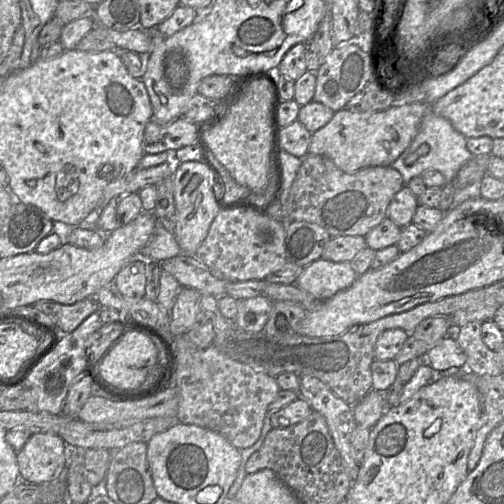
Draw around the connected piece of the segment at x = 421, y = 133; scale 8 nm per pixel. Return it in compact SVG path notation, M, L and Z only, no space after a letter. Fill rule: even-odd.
M431 113L422 118L418 133L410 145L390 166L400 172L405 185L407 185L412 178L421 176L421 174L427 170L439 171L445 177L446 184L453 185L453 180L459 169L472 157L473 154L466 147L466 138L457 132L447 119ZM422 144L429 146L429 152L419 157L413 164L406 165L406 158L416 152Z

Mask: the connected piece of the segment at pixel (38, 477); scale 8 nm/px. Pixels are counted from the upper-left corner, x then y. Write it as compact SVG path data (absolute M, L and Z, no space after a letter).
M34 433L17 452L22 481L41 484L64 475L70 448L59 436Z

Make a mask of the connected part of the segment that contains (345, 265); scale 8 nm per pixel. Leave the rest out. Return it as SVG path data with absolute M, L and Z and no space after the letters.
M320 258L305 266L294 284L317 300L326 300L350 287L357 277L350 262L333 262Z

